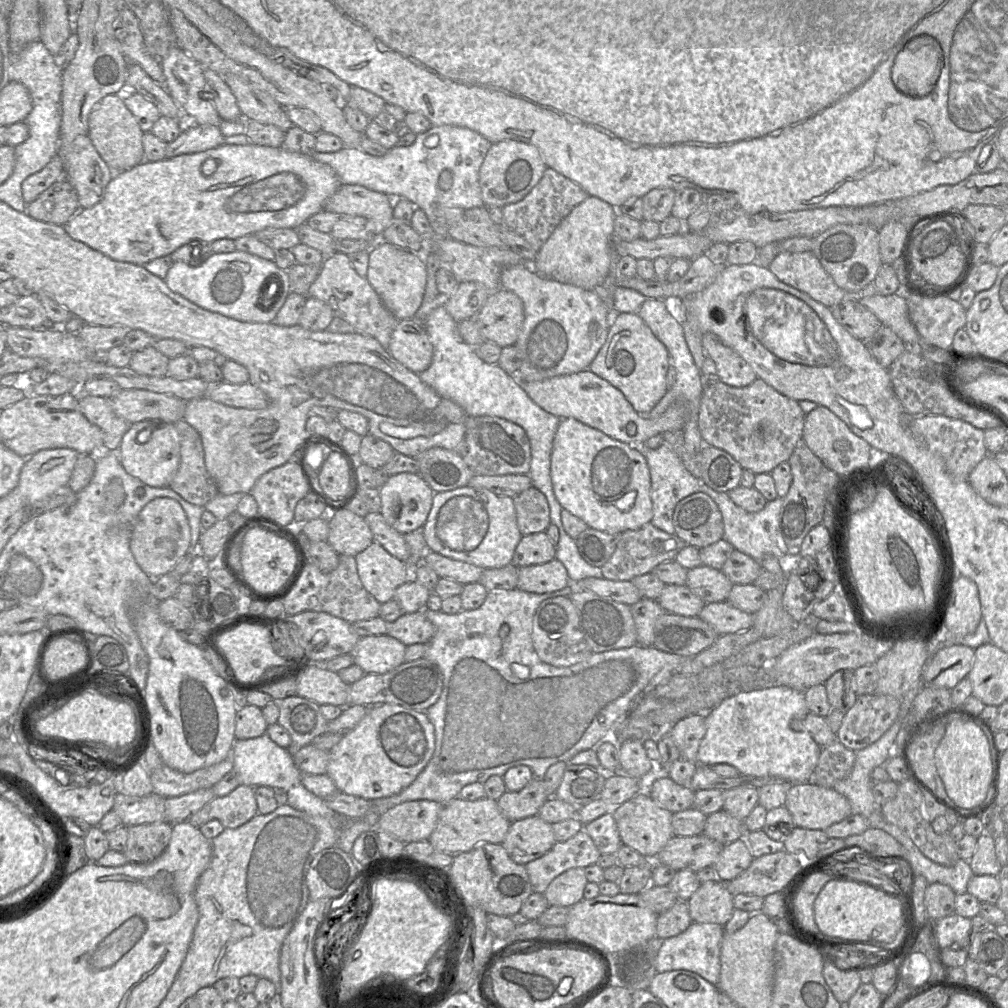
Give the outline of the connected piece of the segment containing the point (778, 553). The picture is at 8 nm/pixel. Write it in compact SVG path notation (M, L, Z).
M701 483L700 490L708 494L717 504L723 519L723 539L729 542L734 549L749 555L758 562L761 562L765 555L773 555L787 563L786 547L779 530L779 513L783 498L777 497L772 501L767 501L764 508L758 512L747 512L737 506L726 492L717 492L704 483Z

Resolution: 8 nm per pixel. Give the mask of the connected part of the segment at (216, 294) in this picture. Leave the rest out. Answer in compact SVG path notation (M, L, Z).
M237 250L230 253L214 253L199 266L190 266L189 264L181 261L174 262L164 281L171 291L182 295L199 307L243 322L271 323L274 321L283 305L274 307L274 301L272 305L266 305L266 299L264 299L262 300L264 306L261 308L260 298L262 294L266 295L265 292L267 292L267 287L270 287L268 291L272 289L273 292L276 287L277 291L282 289L283 299L285 299L285 301L291 293L287 271L278 268L273 261Z

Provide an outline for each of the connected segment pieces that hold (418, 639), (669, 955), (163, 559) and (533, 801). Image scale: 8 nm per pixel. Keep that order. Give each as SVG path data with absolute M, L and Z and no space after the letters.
M423 611L404 614L388 623L387 635L396 638L406 646L427 643L435 634L434 625L426 618Z
M692 922L684 932L663 940L655 961L656 972L686 970L698 974L717 986L720 979L720 951L723 935L723 925Z
M158 497L139 513L130 539L130 550L139 567L151 578L157 578L169 573L182 559L190 542L190 525L180 503L172 498Z
M534 778L520 791L506 791L497 804L503 816L513 822L537 815L549 797L542 780Z

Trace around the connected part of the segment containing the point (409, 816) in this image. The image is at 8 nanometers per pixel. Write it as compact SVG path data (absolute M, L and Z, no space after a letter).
M430 800L398 804L379 817L376 829L395 836L405 844L428 840L444 805Z

